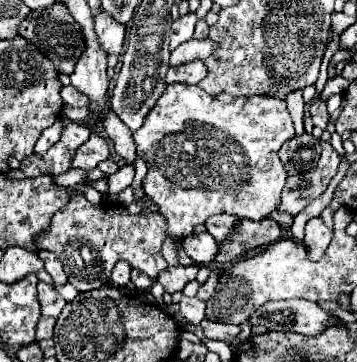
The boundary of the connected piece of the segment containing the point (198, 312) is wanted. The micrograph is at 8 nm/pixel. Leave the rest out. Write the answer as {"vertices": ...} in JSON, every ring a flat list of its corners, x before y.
{"vertices":[[183,296,179,302,179,314,189,322,189,324,199,324,205,318,205,302,199,298,189,298]]}

